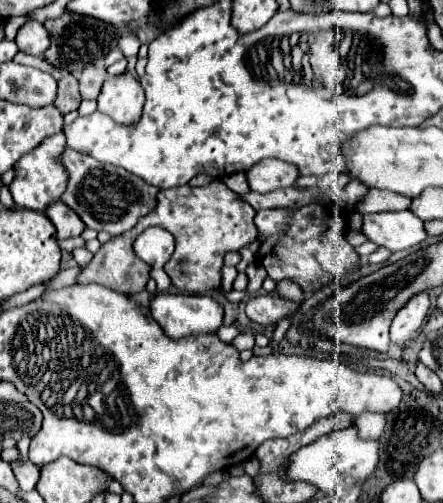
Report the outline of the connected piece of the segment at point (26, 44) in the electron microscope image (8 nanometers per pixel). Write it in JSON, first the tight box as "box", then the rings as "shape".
{"box":[16,19,50,55],"shape":[[[30,19],[24,27],[20,27],[16,35],[18,51],[28,55],[42,55],[48,49],[48,43],[50,43],[48,31],[40,21],[34,21],[34,19]]]}

